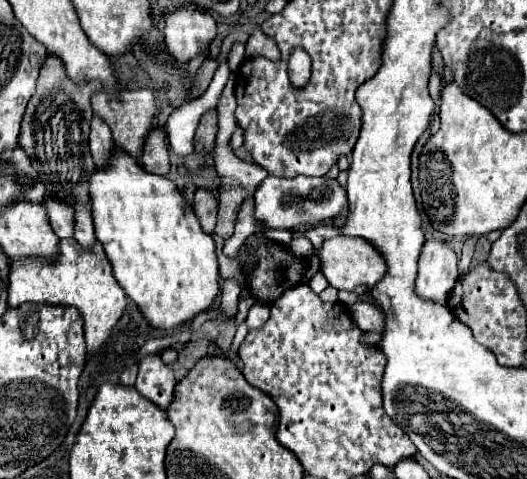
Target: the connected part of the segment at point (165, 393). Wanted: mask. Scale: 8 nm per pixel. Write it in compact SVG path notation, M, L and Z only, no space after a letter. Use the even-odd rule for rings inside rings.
M146 355L140 361L140 371L136 381L136 389L140 391L140 395L144 395L162 409L168 409L174 385L176 385L174 371L160 359L160 355Z

